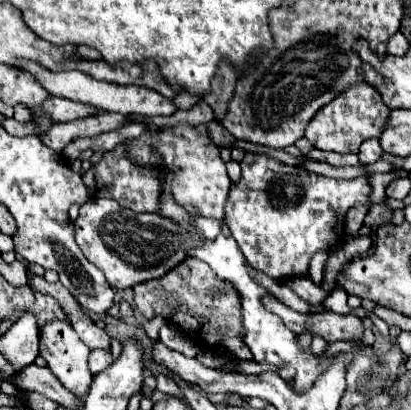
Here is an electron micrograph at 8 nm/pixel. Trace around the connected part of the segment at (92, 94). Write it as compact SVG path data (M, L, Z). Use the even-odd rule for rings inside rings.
M20 61L24 71L34 73L34 77L42 83L44 89L48 89L50 95L56 97L64 97L64 99L72 99L72 101L80 101L86 105L92 105L100 111L112 111L112 113L122 113L122 115L146 115L146 117L154 117L154 115L172 115L176 111L176 107L172 105L170 99L166 99L164 95L156 93L154 89L144 89L138 85L114 85L114 83L106 83L106 81L96 81L92 77L86 77L86 73L80 71L58 71L58 73L50 73L48 69L42 69L30 61Z

